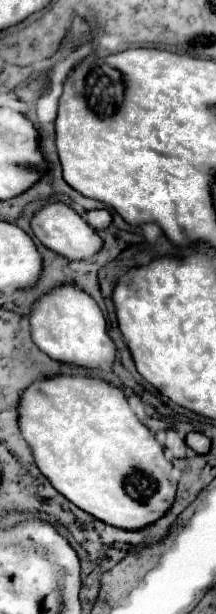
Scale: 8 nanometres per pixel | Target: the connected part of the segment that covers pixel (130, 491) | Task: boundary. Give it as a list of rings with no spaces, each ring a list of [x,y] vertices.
[[[56,374],[32,382],[20,394],[18,428],[50,484],[80,510],[106,524],[140,530],[164,516],[174,502],[172,462],[132,412],[124,390],[108,380]]]

